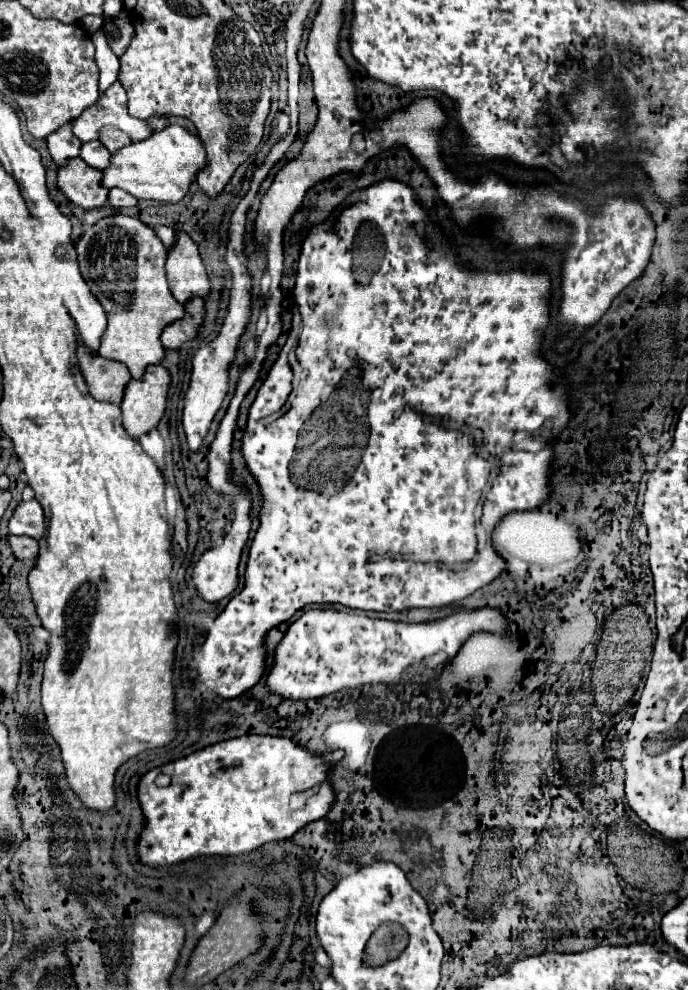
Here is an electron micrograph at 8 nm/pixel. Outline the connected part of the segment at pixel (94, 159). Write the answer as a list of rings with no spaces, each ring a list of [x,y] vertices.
[[[93,140],[93,142],[87,142],[81,146],[81,152],[79,156],[93,168],[97,170],[103,170],[107,166],[107,160],[109,160],[109,152],[107,148],[99,142],[99,140]]]

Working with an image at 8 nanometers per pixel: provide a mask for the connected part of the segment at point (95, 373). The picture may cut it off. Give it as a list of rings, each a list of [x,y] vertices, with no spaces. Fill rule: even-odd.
[[[83,342],[77,344],[77,360],[91,396],[95,400],[119,404],[119,396],[123,396],[123,384],[127,384],[131,378],[127,366],[89,352]]]

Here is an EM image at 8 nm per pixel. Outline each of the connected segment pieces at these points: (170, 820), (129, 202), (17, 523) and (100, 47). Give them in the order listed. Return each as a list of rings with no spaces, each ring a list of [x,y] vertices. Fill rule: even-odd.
[[[241,736],[205,746],[185,758],[173,760],[161,768],[145,772],[137,788],[137,800],[145,818],[145,826],[135,846],[139,862],[149,868],[165,868],[199,856],[237,856],[257,850],[267,842],[291,838],[305,824],[319,820],[321,816],[327,814],[331,802],[335,800],[335,794],[333,788],[327,784],[325,776],[327,770],[341,758],[343,758],[341,750],[325,756],[315,756],[303,750],[301,746],[293,744],[289,738]],[[157,774],[167,774],[171,778],[169,786],[157,786],[155,784]],[[319,784],[321,788],[317,788],[317,792],[307,800],[305,808],[301,810],[289,808],[291,794],[315,788]]]
[[[115,188],[115,190],[109,192],[109,206],[113,206],[113,208],[129,208],[129,206],[135,206],[135,204],[137,204],[137,200],[123,190]]]
[[[37,500],[21,502],[9,520],[11,534],[25,534],[31,538],[41,538],[45,534],[45,514]]]
[[[93,32],[91,40],[97,48],[95,52],[95,64],[99,68],[99,96],[105,94],[105,90],[117,80],[117,72],[119,72],[119,58],[111,52],[103,32]]]

